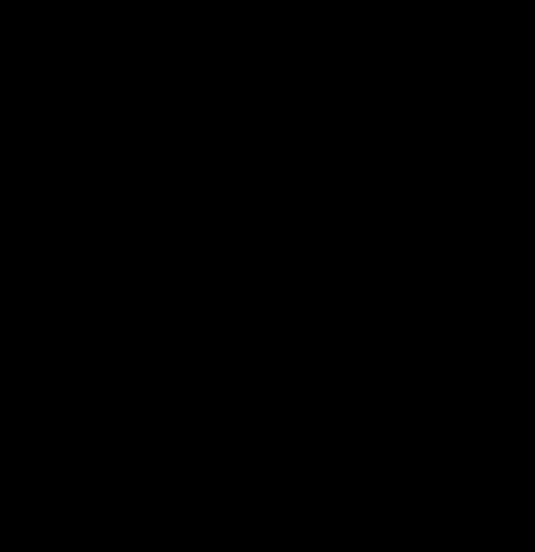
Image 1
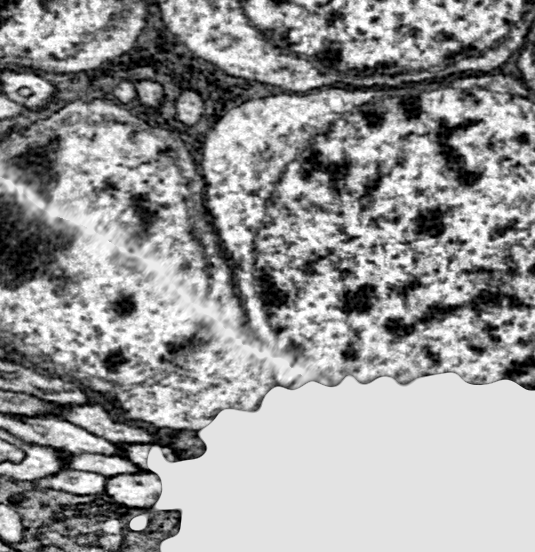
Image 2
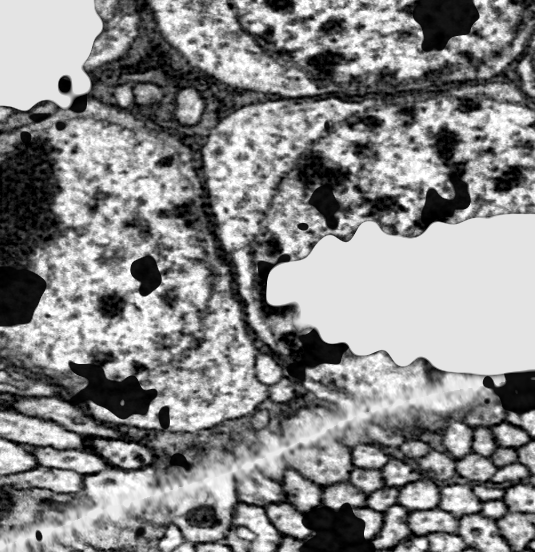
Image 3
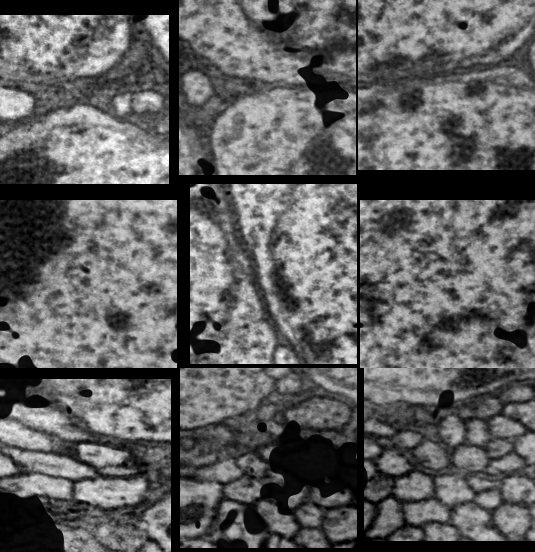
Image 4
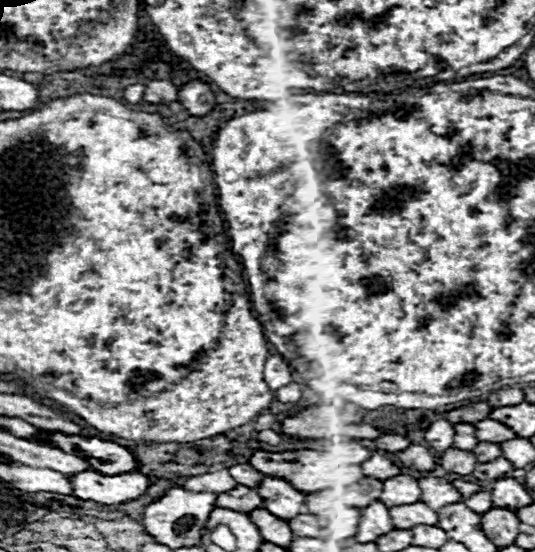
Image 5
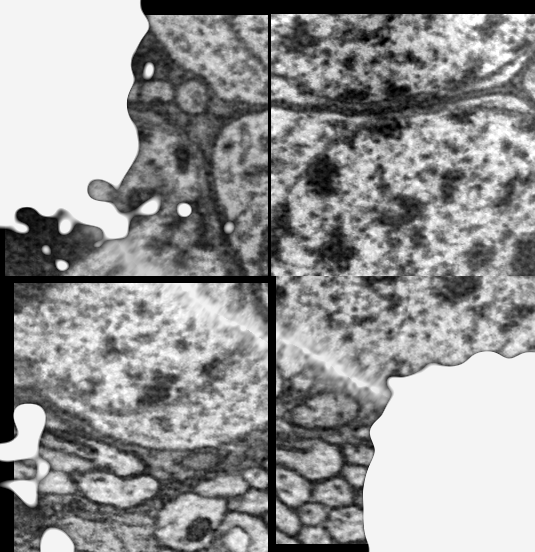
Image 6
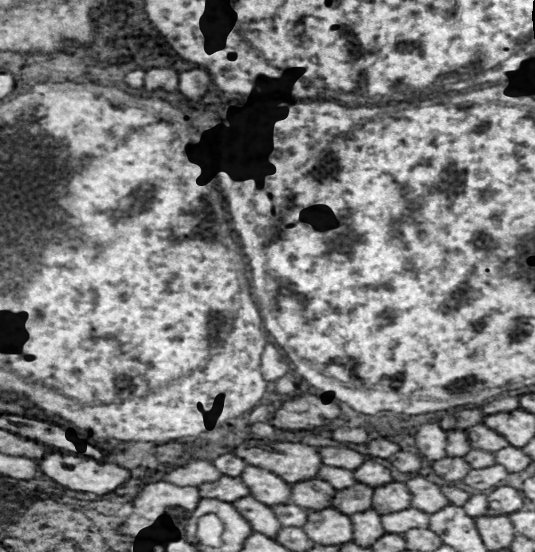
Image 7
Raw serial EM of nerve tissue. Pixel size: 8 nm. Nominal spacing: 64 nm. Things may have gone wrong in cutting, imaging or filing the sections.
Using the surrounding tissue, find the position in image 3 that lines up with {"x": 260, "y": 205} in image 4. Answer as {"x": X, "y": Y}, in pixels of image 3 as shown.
{"x": 241, "y": 212}

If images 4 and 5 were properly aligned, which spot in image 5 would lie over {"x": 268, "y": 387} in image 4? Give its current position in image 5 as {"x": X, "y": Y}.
{"x": 268, "y": 398}

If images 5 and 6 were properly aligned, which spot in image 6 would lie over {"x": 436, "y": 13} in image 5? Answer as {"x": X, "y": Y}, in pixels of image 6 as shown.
{"x": 433, "y": 29}

